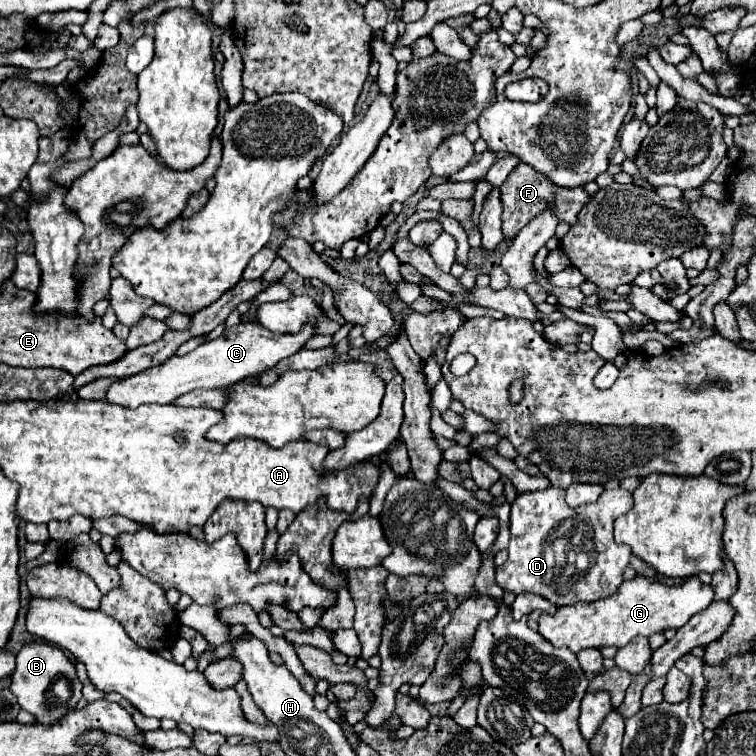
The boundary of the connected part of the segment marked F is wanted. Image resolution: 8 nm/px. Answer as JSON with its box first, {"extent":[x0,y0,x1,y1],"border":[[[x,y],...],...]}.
{"extent":[500,163,590,239],"border":[[[518,163],[510,171],[510,175],[504,181],[504,185],[500,187],[500,191],[502,191],[502,203],[504,203],[502,231],[504,231],[506,239],[516,237],[516,233],[524,225],[528,225],[528,221],[532,221],[536,215],[540,215],[544,209],[548,209],[548,205],[554,207],[554,213],[556,213],[558,221],[574,225],[576,223],[576,215],[580,213],[584,203],[588,203],[588,199],[590,199],[590,195],[582,187],[574,187],[574,189],[558,187],[548,177],[544,177],[544,173],[532,169],[532,165],[528,165],[528,163]]]}

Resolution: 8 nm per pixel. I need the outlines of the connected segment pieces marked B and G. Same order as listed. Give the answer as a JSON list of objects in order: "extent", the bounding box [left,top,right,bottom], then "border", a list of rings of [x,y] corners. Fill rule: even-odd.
[{"extent":[10,641,82,725],"border":[[[30,641],[20,649],[20,653],[16,655],[16,669],[10,677],[10,681],[12,681],[10,689],[16,695],[18,705],[24,711],[32,713],[34,719],[40,721],[42,725],[50,725],[54,721],[60,721],[70,711],[74,711],[76,703],[82,699],[82,683],[76,677],[76,669],[74,669],[72,661],[66,657],[66,653],[60,647],[50,645],[46,641]],[[60,679],[66,681],[66,687],[70,693],[68,691],[54,693],[54,685]]]},{"extent":[540,577,712,653],"border":[[[636,577],[624,581],[616,595],[598,599],[592,603],[574,603],[560,607],[556,615],[540,615],[540,635],[554,647],[568,647],[572,653],[582,649],[602,649],[602,647],[624,647],[634,637],[650,637],[654,633],[664,633],[666,629],[680,629],[692,615],[706,609],[712,603],[712,587],[702,583],[698,577],[686,579],[678,587],[664,587],[658,581],[648,581],[646,577]]]}]

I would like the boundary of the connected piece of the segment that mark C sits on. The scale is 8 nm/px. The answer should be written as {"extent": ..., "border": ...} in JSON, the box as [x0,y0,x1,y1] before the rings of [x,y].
{"extent":[106,321,314,409],"border":[[[312,321],[308,325],[304,325],[304,329],[296,335],[280,335],[280,333],[272,333],[256,323],[246,323],[246,325],[240,323],[232,329],[226,329],[218,339],[198,345],[194,351],[190,351],[184,357],[172,355],[162,365],[150,367],[150,369],[140,371],[132,377],[112,383],[106,391],[106,401],[136,409],[140,405],[150,405],[150,403],[160,403],[160,405],[172,403],[176,397],[190,393],[194,389],[228,387],[232,383],[242,381],[248,375],[258,375],[258,373],[274,367],[280,359],[286,359],[292,353],[296,353],[312,335],[314,335]]]}

